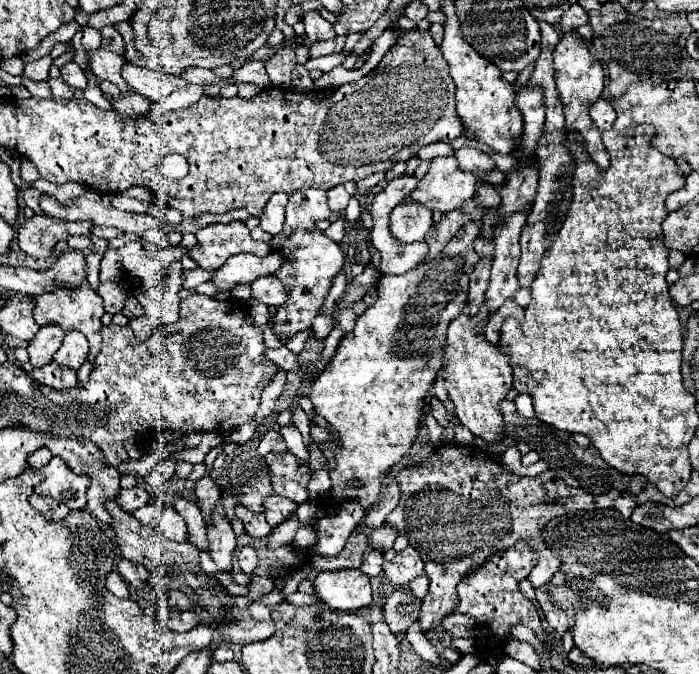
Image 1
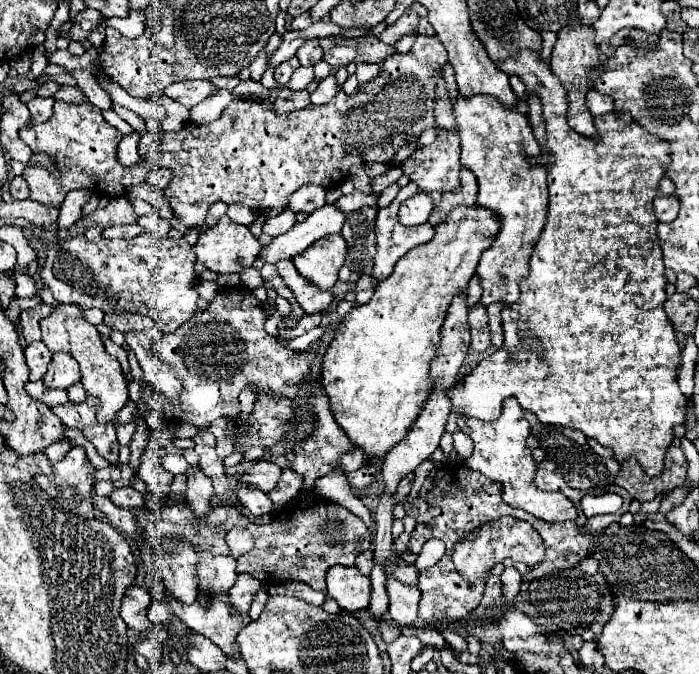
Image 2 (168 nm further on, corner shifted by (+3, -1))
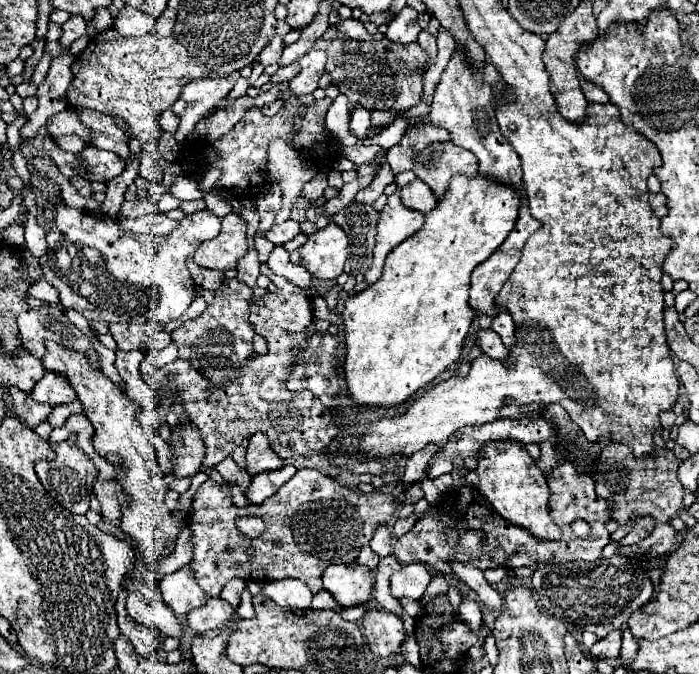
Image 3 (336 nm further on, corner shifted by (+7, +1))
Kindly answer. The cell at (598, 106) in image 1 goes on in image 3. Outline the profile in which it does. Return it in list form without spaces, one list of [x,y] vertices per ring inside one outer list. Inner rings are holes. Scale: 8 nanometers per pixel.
[[[582,82],[582,92],[584,92],[588,102],[600,102],[600,104],[608,102],[608,94],[600,86],[596,86],[592,82]]]

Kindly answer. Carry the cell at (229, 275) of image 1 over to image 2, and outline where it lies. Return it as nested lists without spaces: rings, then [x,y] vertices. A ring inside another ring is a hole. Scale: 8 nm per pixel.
[[[324,204],[316,212],[312,212],[304,222],[294,224],[290,232],[274,238],[270,246],[262,248],[260,258],[270,264],[276,264],[284,258],[294,258],[316,240],[340,232],[344,220],[346,214],[336,204]]]

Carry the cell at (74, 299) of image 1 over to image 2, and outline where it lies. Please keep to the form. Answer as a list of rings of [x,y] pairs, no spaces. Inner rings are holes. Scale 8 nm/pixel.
[[[64,304],[54,308],[50,312],[50,316],[40,322],[40,328],[42,328],[42,340],[50,348],[52,354],[68,352],[78,362],[80,372],[82,372],[82,386],[86,388],[86,394],[100,400],[100,408],[98,408],[98,414],[96,414],[98,422],[100,424],[114,422],[118,412],[128,402],[128,388],[126,388],[126,380],[122,376],[120,362],[106,354],[98,330],[82,318],[80,308],[64,306]]]

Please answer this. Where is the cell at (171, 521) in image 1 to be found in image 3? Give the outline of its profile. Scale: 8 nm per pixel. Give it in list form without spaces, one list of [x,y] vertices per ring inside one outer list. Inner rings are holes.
[[[182,566],[180,570],[164,576],[160,590],[164,602],[174,610],[176,616],[186,616],[192,608],[198,608],[206,600],[206,594],[198,586],[190,566]]]

